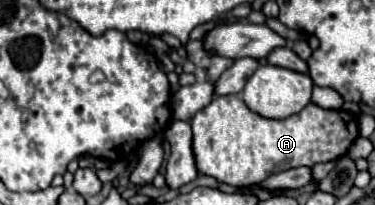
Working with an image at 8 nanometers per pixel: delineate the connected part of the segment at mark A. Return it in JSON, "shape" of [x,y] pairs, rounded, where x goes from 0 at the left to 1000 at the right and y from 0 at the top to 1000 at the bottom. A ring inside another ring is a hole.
{"shape":[[[616,459],[616,468],[579,468],[557,517],[531,537],[515,585],[515,741],[520,741],[520,790],[536,849],[568,859],[584,888],[600,888],[611,907],[669,907],[701,888],[712,859],[797,820],[797,810],[840,810],[845,790],[893,790],[899,771],[920,761],[931,712],[952,683],[957,663],[957,605],[952,566],[925,537],[867,537],[835,498],[824,498],[797,556],[781,556],[755,585],[717,585],[701,576],[680,546],[669,546],[653,498]]]}

